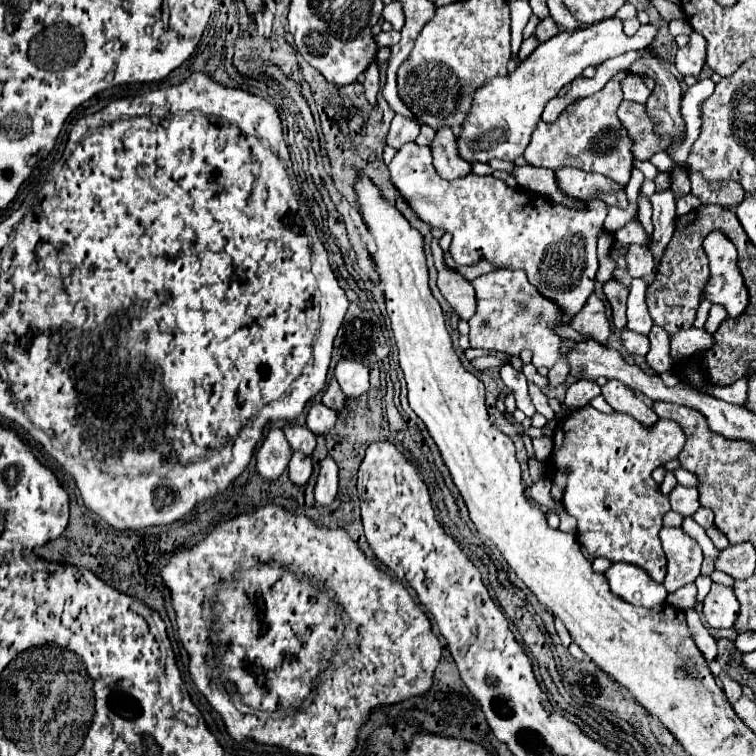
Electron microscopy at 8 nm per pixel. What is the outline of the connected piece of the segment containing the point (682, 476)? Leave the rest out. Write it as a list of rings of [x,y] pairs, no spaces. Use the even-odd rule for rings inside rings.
[[[677,467],[673,473],[675,473],[675,479],[679,481],[679,485],[697,487],[697,479],[695,479],[695,475],[691,475],[687,469],[683,469],[683,467]]]

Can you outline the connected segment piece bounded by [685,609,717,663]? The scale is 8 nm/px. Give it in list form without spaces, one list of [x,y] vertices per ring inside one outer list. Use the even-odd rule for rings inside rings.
[[[687,609],[685,619],[687,619],[687,623],[689,623],[689,627],[691,627],[693,635],[695,635],[695,643],[699,647],[699,651],[703,653],[705,661],[711,663],[717,657],[717,641],[709,635],[707,627],[703,627],[703,623],[701,623],[699,615],[695,613],[695,609]]]

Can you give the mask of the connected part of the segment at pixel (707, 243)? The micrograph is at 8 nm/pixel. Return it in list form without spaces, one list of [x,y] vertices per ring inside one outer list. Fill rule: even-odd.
[[[713,231],[703,241],[705,253],[709,257],[709,281],[705,283],[703,297],[711,303],[719,303],[725,307],[729,317],[739,317],[749,303],[747,287],[737,269],[737,249],[735,245]]]

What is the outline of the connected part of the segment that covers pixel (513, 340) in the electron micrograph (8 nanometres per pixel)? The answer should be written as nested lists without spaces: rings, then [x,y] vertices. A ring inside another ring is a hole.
[[[499,269],[473,279],[471,285],[477,293],[477,313],[469,319],[471,347],[509,355],[519,355],[523,349],[529,349],[535,367],[553,367],[555,359],[559,359],[559,347],[563,341],[551,331],[551,327],[561,325],[559,311],[555,311],[555,303],[551,305],[549,299],[543,299],[543,295],[527,283],[525,271]]]

